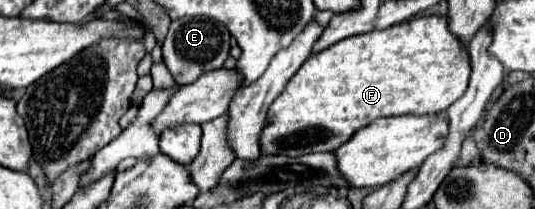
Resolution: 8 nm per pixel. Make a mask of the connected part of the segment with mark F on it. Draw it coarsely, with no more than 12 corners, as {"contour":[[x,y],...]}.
{"contour":[[445,17],[313,53],[267,111],[261,153],[335,151],[377,117],[467,91]]}

